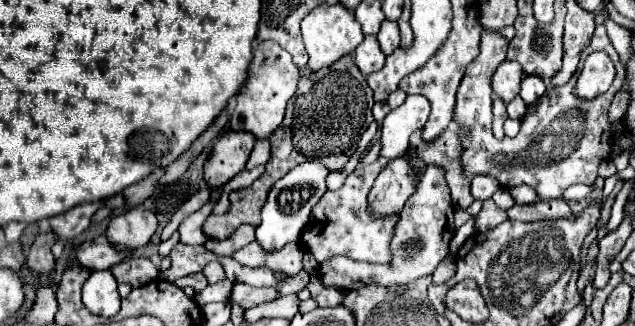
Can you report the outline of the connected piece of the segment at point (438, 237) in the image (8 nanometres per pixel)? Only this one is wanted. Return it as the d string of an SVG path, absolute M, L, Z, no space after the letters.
M432 165L426 167L414 195L406 201L400 213L396 235L392 239L394 259L386 265L374 265L374 263L360 263L344 255L338 255L320 263L320 277L326 287L336 287L342 291L358 289L360 285L368 285L368 283L382 283L382 285L410 283L430 275L436 269L436 265L448 253L448 239L452 237L452 233L454 233L454 203L450 199L450 189L446 185L444 171Z

